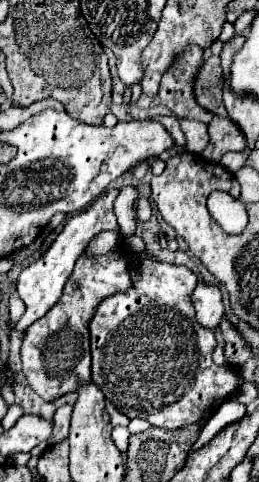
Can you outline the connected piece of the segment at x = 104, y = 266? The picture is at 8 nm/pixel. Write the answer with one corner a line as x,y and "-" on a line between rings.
118,243
118,247
102,257
86,257
82,255
76,261
76,267
66,281
64,295
60,301
34,325
26,329
26,337
22,343
22,371
26,375
28,385
46,401
54,401
56,397
76,391
80,381
90,381
90,335
88,321
96,309
96,305
118,291
126,291
132,287
130,277
132,253

